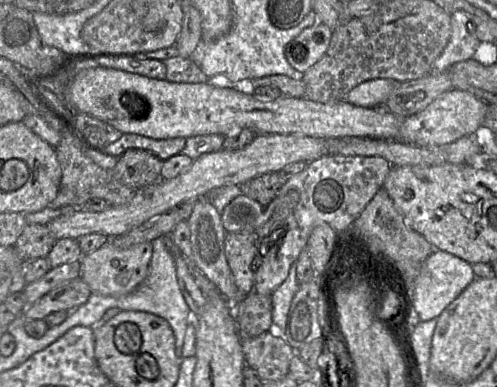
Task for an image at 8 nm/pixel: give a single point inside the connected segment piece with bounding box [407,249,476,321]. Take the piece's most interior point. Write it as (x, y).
(443, 276)

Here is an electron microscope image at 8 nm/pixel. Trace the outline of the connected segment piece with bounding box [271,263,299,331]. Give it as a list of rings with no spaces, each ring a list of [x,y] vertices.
[[[294,263],[290,267],[286,280],[271,294],[274,325],[271,331],[285,330],[290,305],[298,289],[296,263]]]

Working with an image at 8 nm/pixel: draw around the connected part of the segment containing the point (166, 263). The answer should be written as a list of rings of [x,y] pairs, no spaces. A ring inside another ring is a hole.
[[[164,235],[154,239],[152,243],[152,258],[148,268],[146,279],[131,293],[122,296],[109,296],[107,299],[116,300],[117,308],[121,311],[135,310],[155,314],[165,319],[171,326],[175,336],[175,354],[180,361],[182,357],[182,348],[188,325],[191,323],[194,313],[187,305],[180,290],[174,255],[169,250],[171,235]]]

